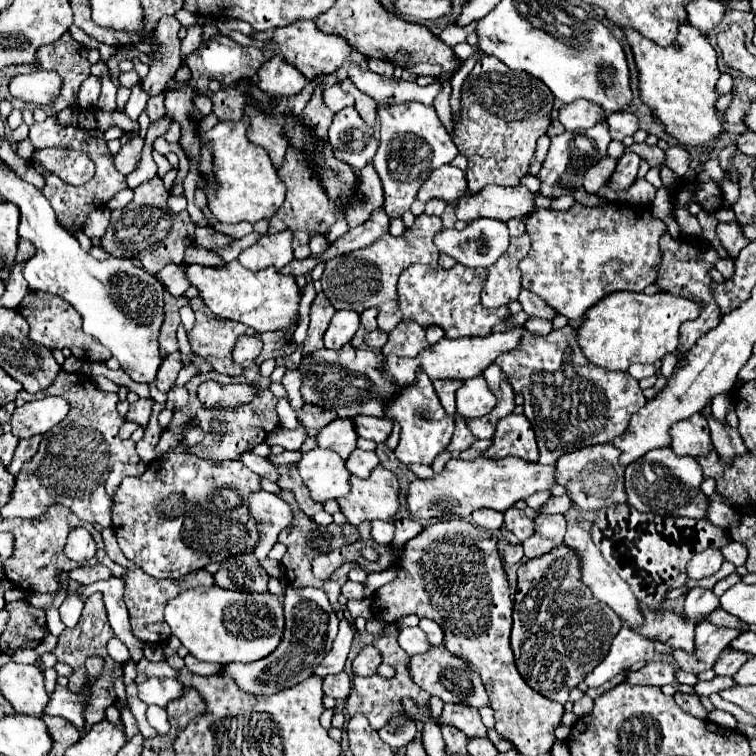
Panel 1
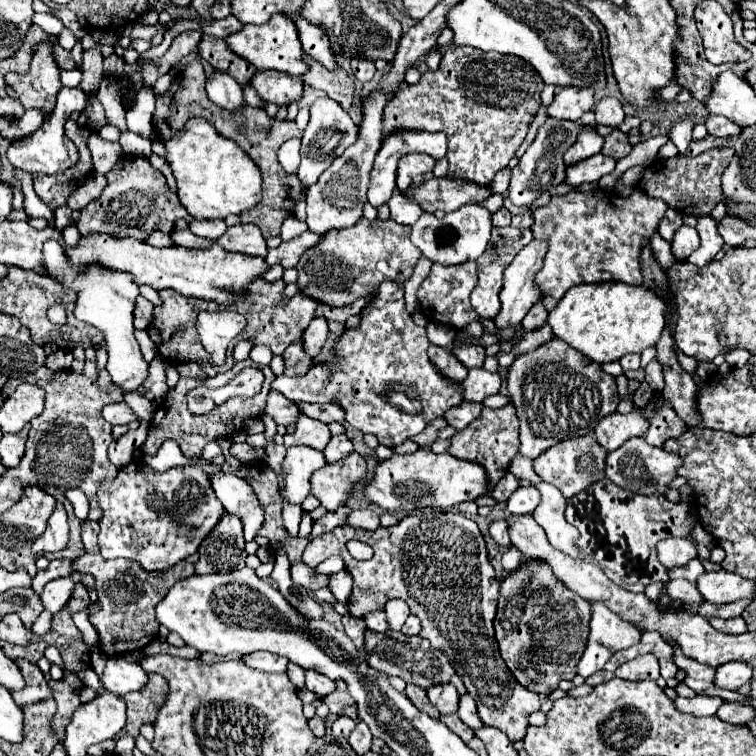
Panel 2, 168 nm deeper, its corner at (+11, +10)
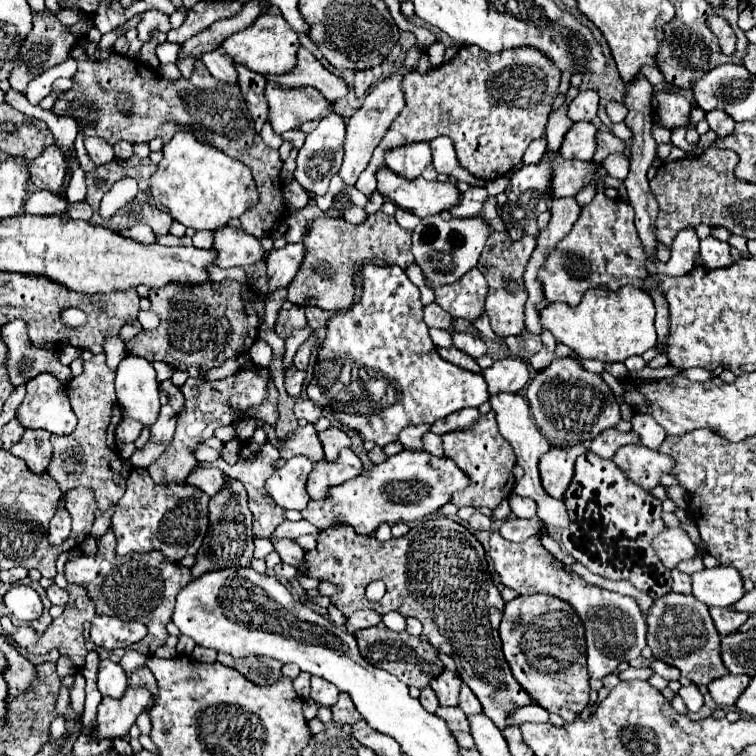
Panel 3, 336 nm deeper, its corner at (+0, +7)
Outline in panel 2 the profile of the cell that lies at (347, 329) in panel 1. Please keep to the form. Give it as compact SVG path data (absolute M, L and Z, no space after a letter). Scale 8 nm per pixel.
M312 319L312 323L308 325L308 329L302 335L302 343L304 343L304 351L310 357L316 357L322 349L322 345L326 343L328 337L328 323L326 319Z

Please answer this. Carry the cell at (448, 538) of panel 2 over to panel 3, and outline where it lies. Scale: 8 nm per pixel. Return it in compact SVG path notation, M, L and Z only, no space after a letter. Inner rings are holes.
M427 518L417 522L407 536L391 538L387 542L379 542L375 536L361 536L351 526L335 526L327 528L319 534L317 546L307 556L307 572L311 578L333 582L341 588L339 594L335 594L331 600L333 604L345 614L351 616L357 610L373 608L379 614L387 612L401 612L403 616L413 616L423 622L423 636L447 656L455 658L457 672L461 680L473 690L473 694L479 698L485 716L489 716L499 730L507 728L507 716L523 706L535 704L535 700L519 686L519 682L513 678L513 672L503 656L501 650L501 638L499 638L499 622L503 618L503 596L499 588L493 582L493 574L487 564L485 548L477 540L477 536L461 526L459 522L451 518ZM373 580L383 580L387 586L385 596L379 602L369 602L365 598L365 588Z

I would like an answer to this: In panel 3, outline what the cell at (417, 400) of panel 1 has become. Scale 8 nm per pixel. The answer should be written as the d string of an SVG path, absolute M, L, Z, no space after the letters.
M363 266L361 270L361 276L363 276L363 296L357 304L353 304L349 310L345 312L337 312L329 324L327 324L327 338L321 342L321 350L319 350L319 356L317 356L317 364L315 364L315 376L311 380L311 384L307 386L307 396L319 404L331 418L335 418L341 426L345 428L351 428L351 430L357 430L363 440L373 440L375 444L379 446L387 446L389 442L395 442L399 440L399 432L407 426L417 426L417 424L433 424L435 420L441 420L445 416L449 416L451 412L457 412L457 410L463 410L463 408L479 408L483 402L489 400L489 392L487 392L487 384L479 374L473 374L469 370L463 370L463 368L457 368L449 362L445 362L439 354L437 354L437 348L435 344L431 342L431 336L429 336L429 328L425 326L423 322L423 304L419 300L419 288L407 278L405 270L399 268L399 266L383 266L383 268L377 268L377 266Z

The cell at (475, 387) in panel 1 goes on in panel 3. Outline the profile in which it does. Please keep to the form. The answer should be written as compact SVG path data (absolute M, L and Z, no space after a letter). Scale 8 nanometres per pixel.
M505 358L483 370L483 378L489 386L489 394L519 392L529 382L529 370L521 358Z

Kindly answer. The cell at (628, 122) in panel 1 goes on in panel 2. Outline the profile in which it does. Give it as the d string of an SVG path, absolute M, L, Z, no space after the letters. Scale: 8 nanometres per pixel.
M604 97L600 103L594 105L594 113L600 125L610 125L610 127L618 127L624 119L622 105L616 97Z

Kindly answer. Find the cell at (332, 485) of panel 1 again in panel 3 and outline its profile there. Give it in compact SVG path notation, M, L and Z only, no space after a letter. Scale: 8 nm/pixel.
M293 456L267 482L267 494L285 510L307 508L311 496L307 494L307 478L317 462L307 456Z

